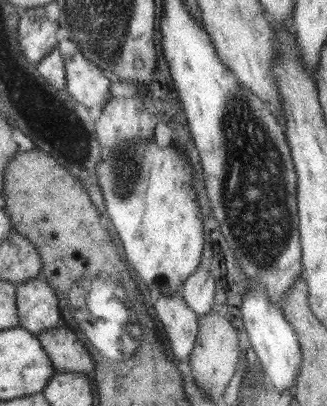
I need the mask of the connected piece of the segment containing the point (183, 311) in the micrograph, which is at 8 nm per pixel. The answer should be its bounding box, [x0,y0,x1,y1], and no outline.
[154,292,197,360]

